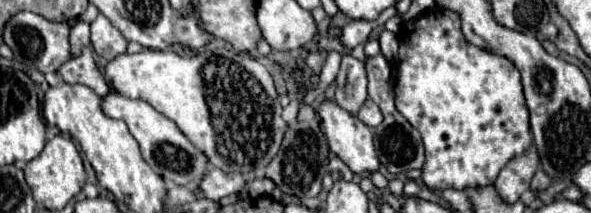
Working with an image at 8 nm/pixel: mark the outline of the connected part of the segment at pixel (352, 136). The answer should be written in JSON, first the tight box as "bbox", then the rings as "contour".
{"bbox":[318,101,380,175],"contour":[[[326,101],[320,109],[318,109],[320,121],[322,121],[322,131],[330,143],[330,151],[334,151],[356,175],[364,175],[368,173],[376,173],[380,169],[380,161],[374,149],[374,139],[372,139],[372,129],[368,125],[364,125],[358,117],[350,115],[348,111],[340,109],[336,103]]]}

